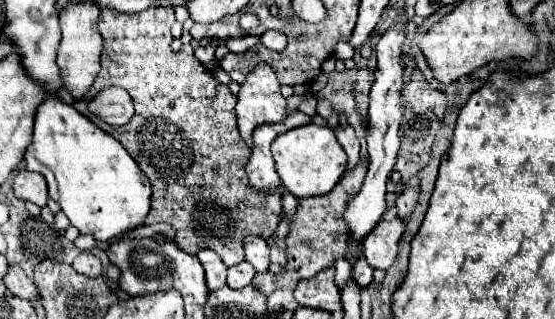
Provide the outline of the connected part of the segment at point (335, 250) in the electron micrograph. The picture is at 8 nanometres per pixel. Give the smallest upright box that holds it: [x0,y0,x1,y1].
[253,160,365,294]

